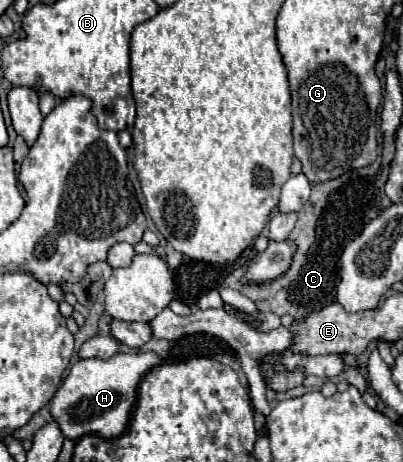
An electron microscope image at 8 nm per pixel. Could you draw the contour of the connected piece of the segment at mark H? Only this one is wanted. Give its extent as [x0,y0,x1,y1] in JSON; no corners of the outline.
[52,352,160,440]

